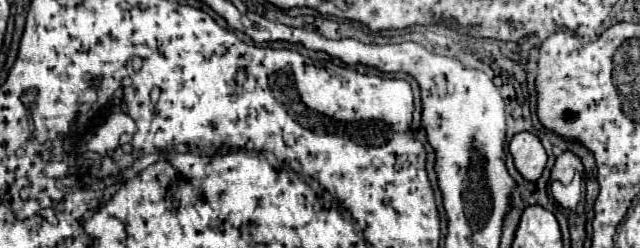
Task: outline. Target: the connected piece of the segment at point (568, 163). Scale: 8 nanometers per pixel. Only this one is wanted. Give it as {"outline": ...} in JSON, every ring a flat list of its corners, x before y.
{"outline":[[563,151,551,169,551,179,557,179,561,183,569,183,573,179,575,171,579,171,579,167,583,167,579,157,571,151]]}

